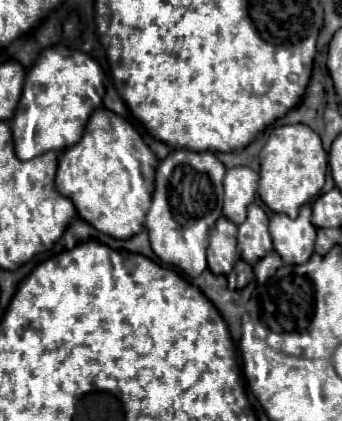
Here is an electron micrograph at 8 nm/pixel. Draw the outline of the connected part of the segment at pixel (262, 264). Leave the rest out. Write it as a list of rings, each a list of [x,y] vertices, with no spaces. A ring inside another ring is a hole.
[[[275,251],[267,253],[261,261],[257,261],[257,263],[253,265],[253,271],[255,271],[257,282],[261,283],[261,281],[267,281],[281,265],[283,265],[283,261],[281,261],[281,257],[279,257]]]

